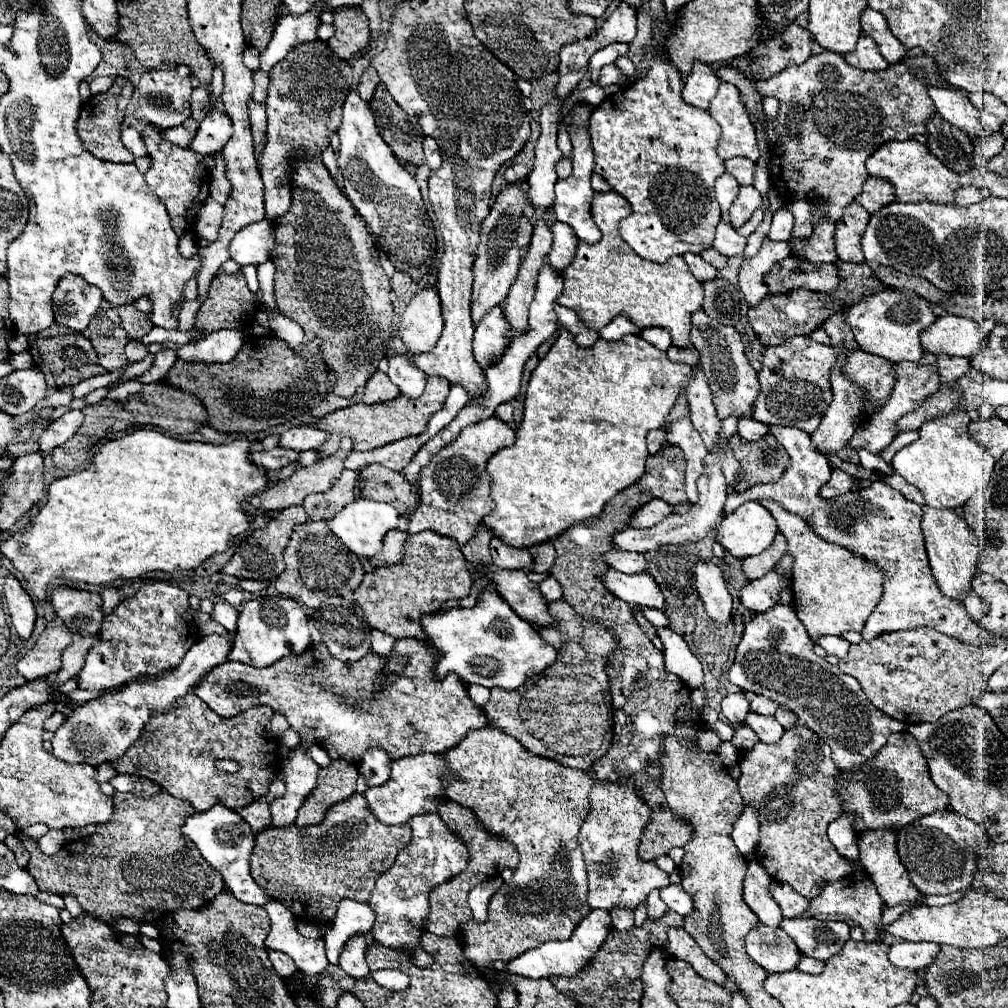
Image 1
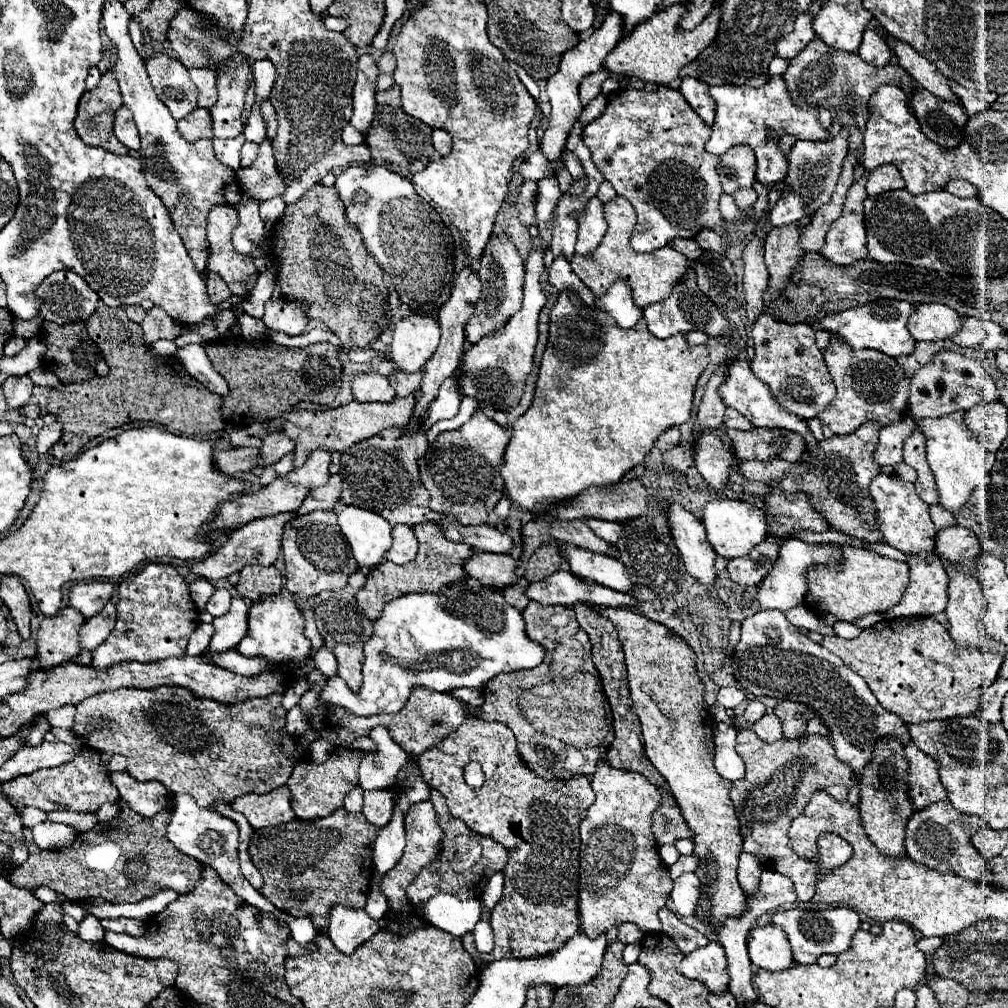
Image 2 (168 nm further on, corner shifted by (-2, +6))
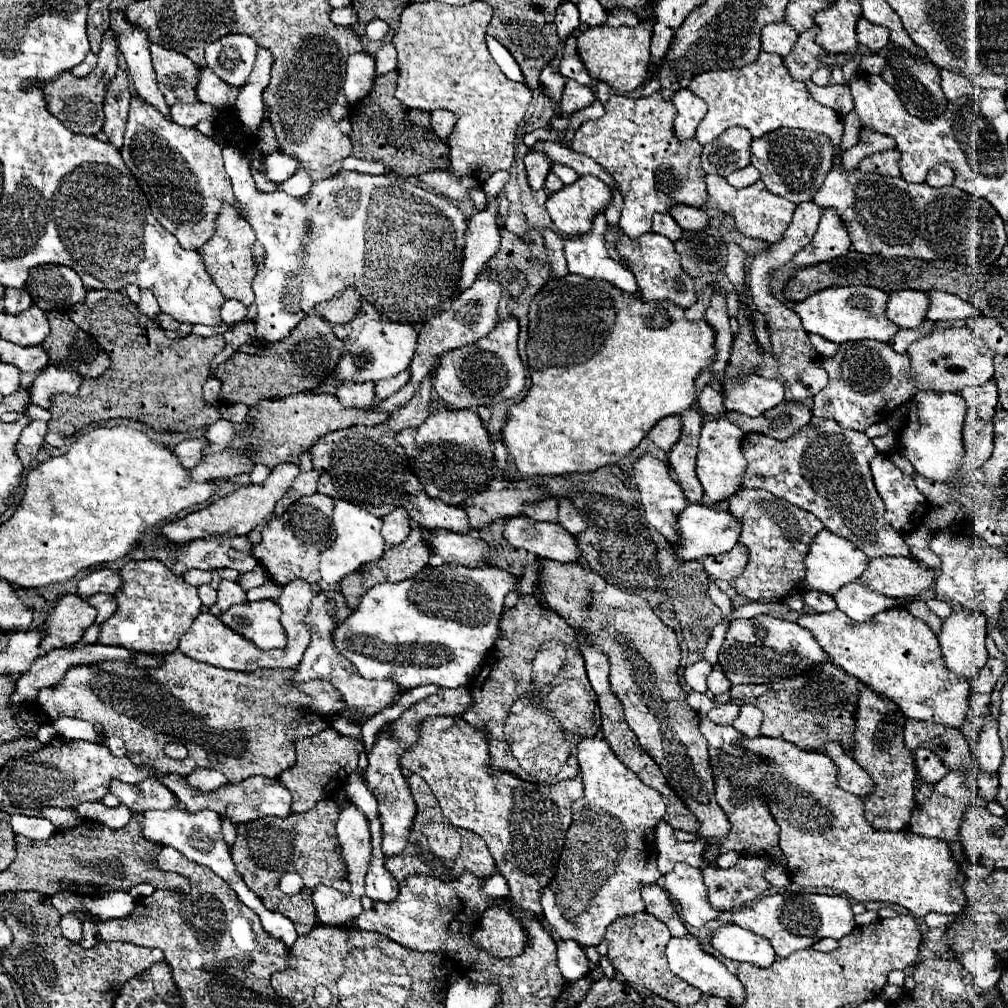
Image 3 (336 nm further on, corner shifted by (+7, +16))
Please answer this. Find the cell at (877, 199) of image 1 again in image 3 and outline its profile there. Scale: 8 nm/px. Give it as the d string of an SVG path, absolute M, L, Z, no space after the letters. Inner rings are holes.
M892 148L892 150L884 150L884 152L876 152L872 156L866 156L858 168L862 172L876 172L882 176L900 176L898 160L900 160L900 152L896 148Z

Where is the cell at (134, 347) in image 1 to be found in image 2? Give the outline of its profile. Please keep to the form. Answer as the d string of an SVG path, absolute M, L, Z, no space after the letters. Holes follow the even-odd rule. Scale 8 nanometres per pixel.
M153 306L147 312L145 320L141 322L141 328L143 328L145 340L149 344L153 344L159 338L173 340L173 338L177 338L177 336L183 334L183 326L177 320L173 320L171 316L167 316L167 312L163 308L159 308L159 306Z

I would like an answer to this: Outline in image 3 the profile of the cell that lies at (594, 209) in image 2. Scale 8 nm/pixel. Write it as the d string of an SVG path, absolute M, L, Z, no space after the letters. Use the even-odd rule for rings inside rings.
M596 214L594 220L592 220L592 230L586 232L586 234L578 234L578 236L572 236L568 240L564 240L564 254L566 254L566 262L568 262L568 270L572 274L580 274L584 278L600 278L600 280L606 280L608 284L612 284L614 288L630 294L630 296L636 296L636 278L634 274L628 270L628 268L622 268L618 262L610 260L608 252L606 252L606 246L604 246L604 232L606 232L606 216L604 214Z

